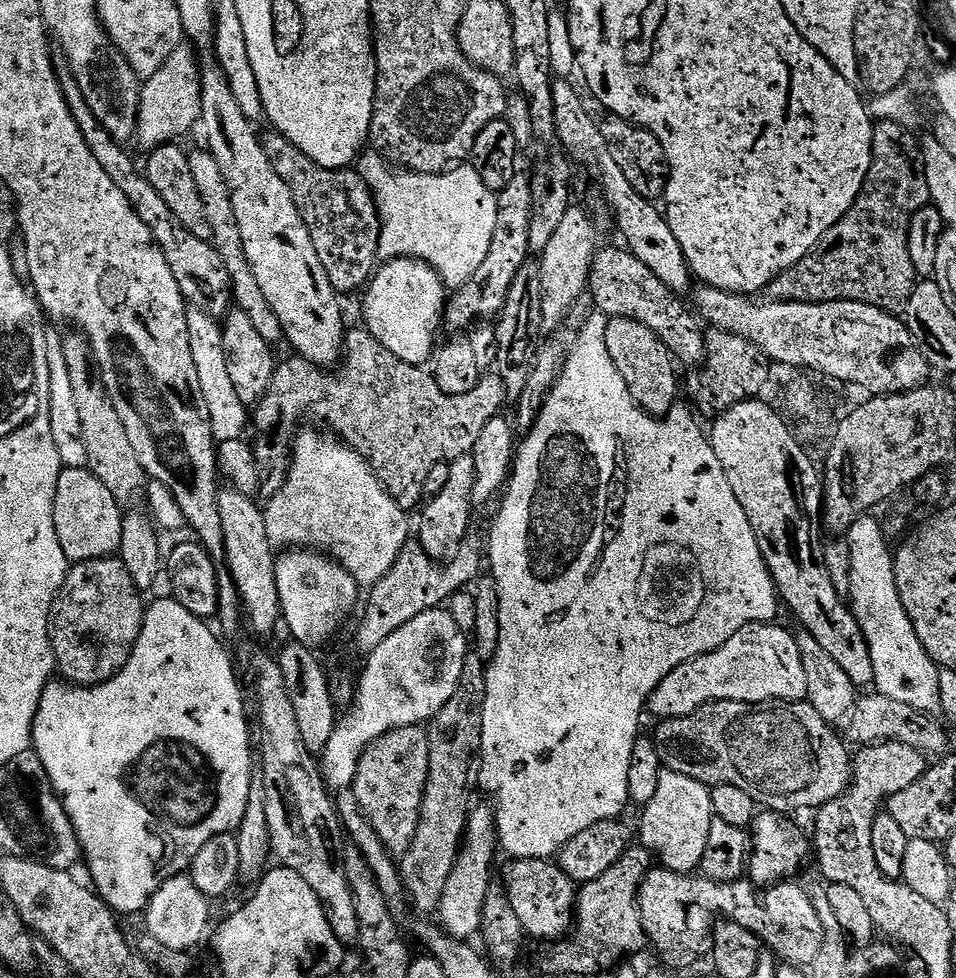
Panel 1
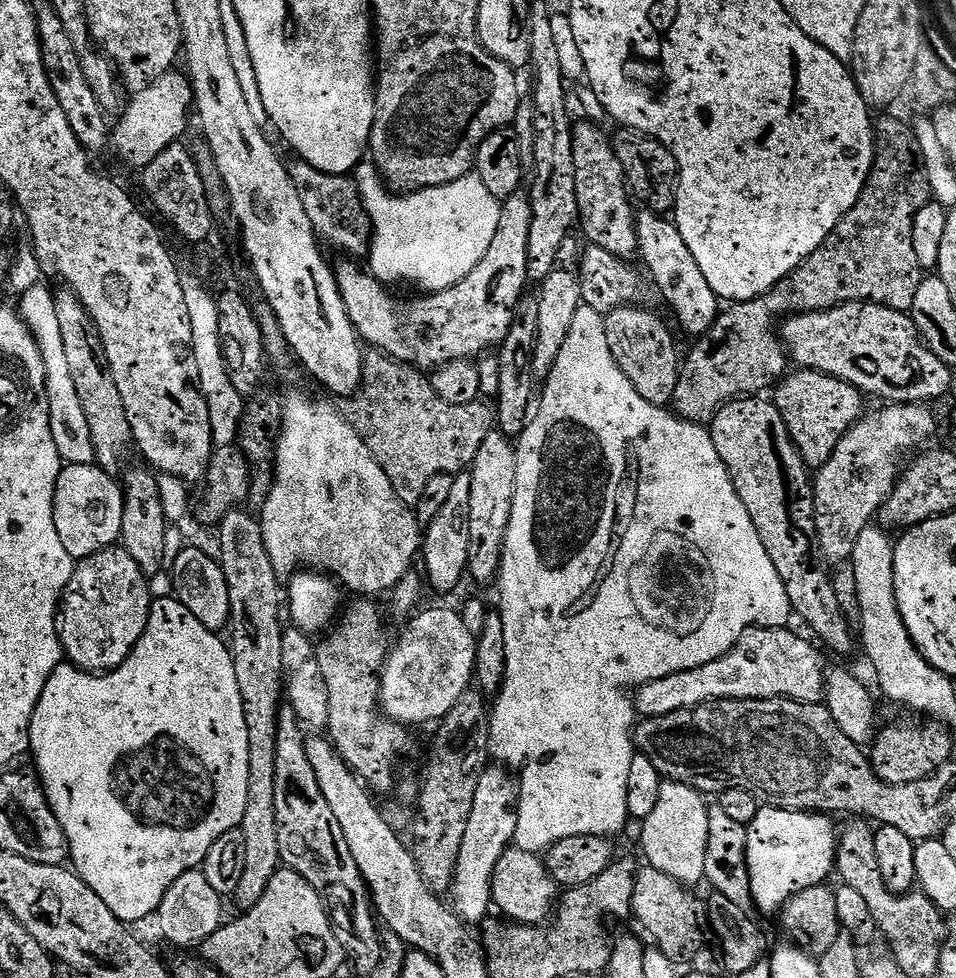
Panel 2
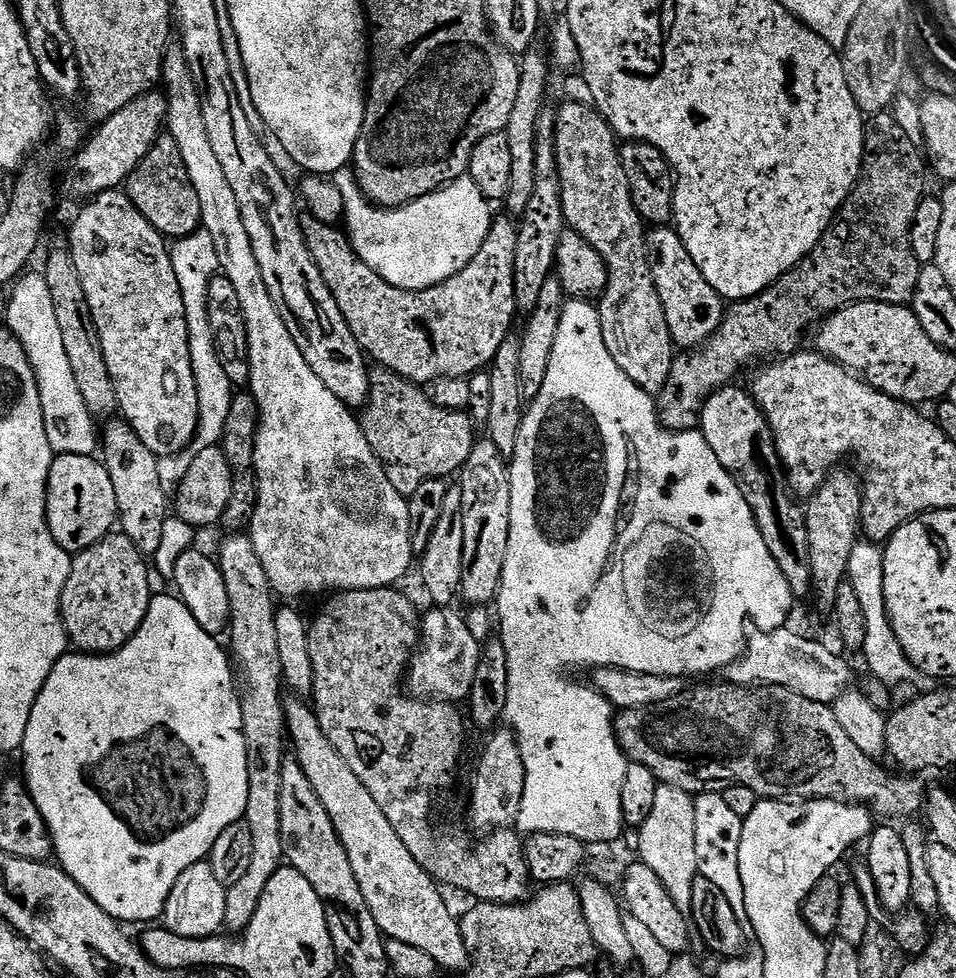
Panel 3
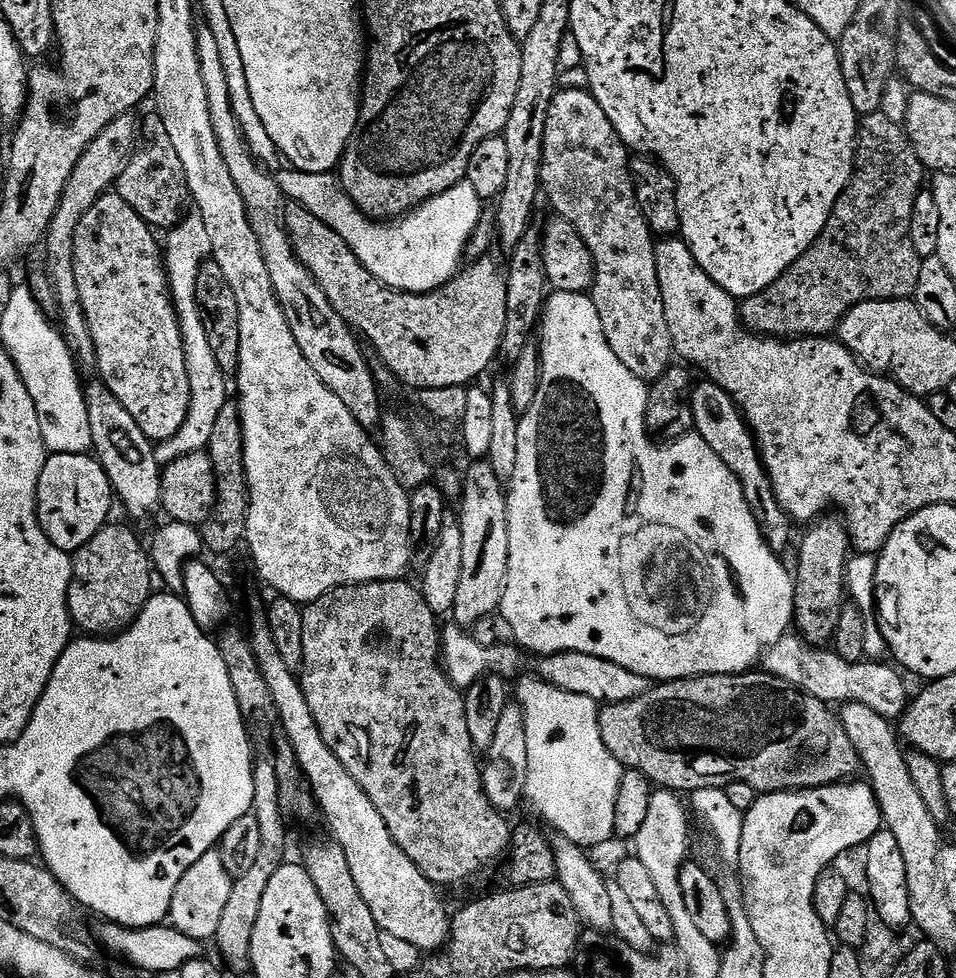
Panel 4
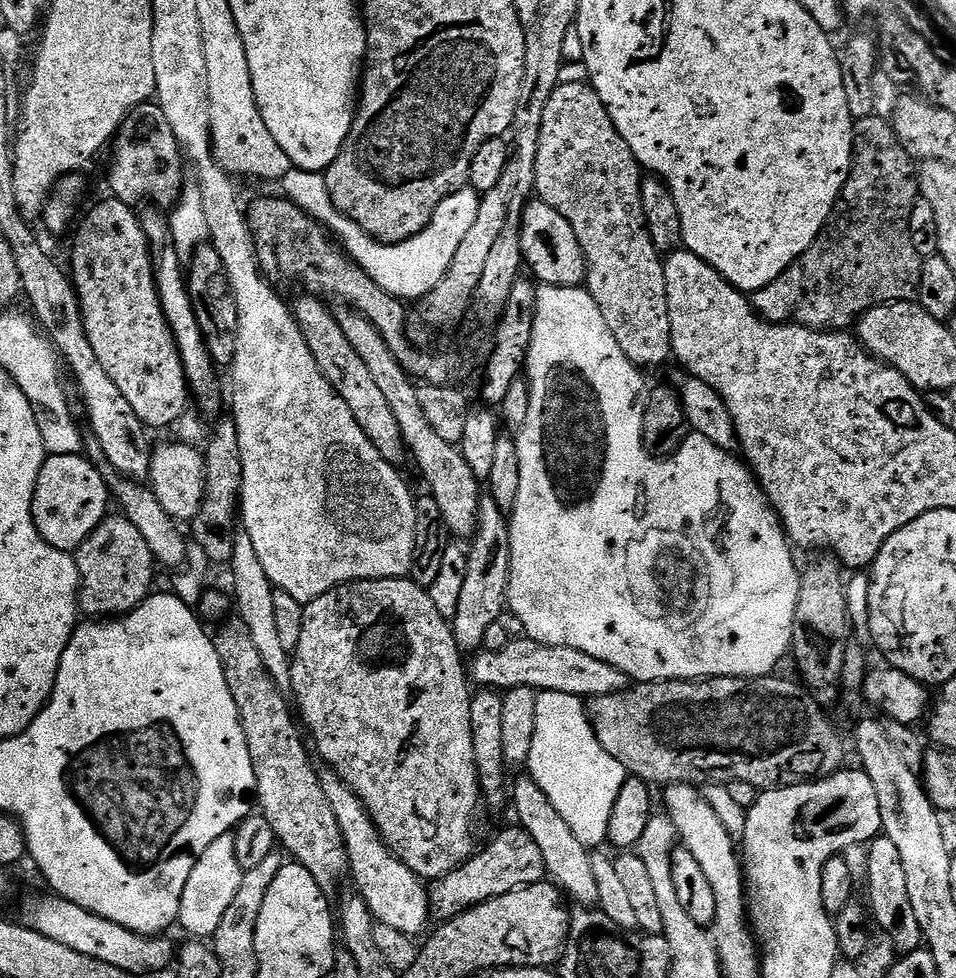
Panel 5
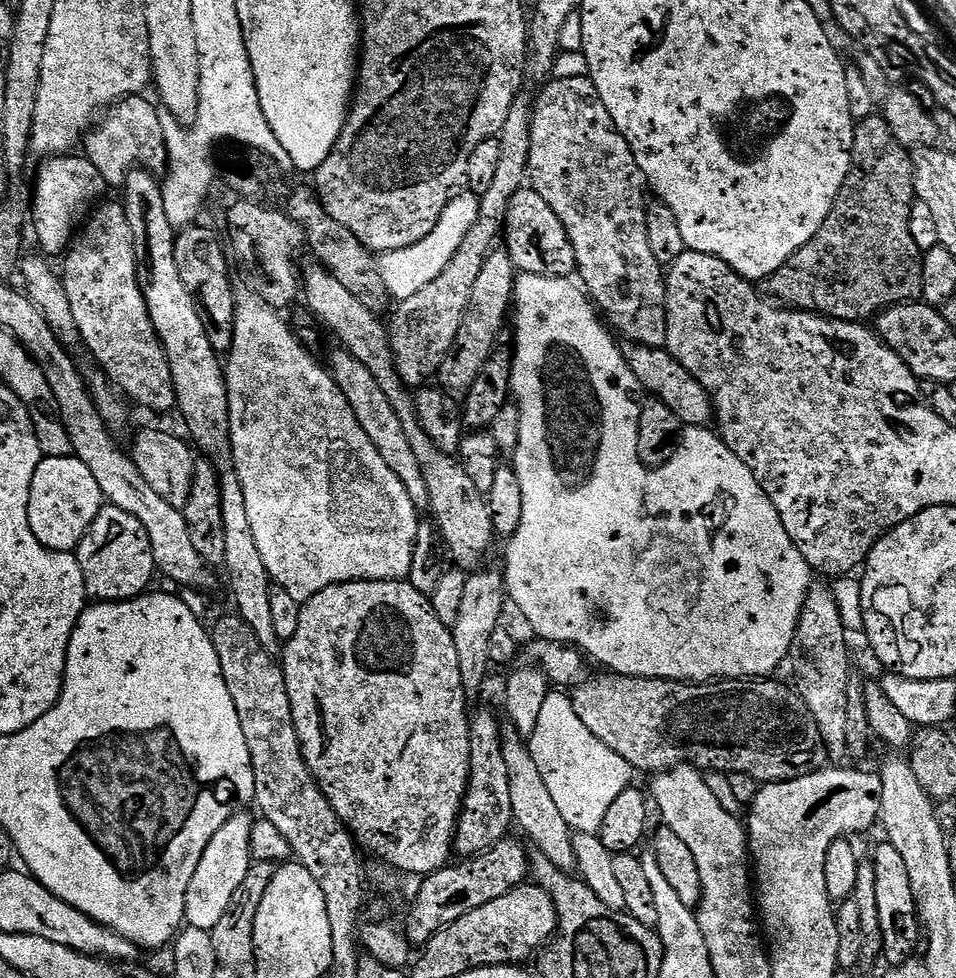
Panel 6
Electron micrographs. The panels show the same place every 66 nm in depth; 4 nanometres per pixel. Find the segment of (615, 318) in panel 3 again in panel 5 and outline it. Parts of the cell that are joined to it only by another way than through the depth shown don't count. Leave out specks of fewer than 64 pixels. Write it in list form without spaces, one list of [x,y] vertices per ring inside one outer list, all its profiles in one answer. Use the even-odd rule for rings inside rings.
[[[570,82],[569,84],[559,84],[550,94],[550,103],[546,105],[546,110],[542,110],[542,134],[538,134],[538,162],[536,163],[536,191],[535,195],[546,206],[554,206],[570,226],[574,226],[574,235],[578,238],[578,246],[582,246],[582,254],[588,263],[588,275],[586,277],[586,287],[588,293],[598,302],[598,310],[602,310],[602,318],[606,318],[606,326],[610,326],[610,334],[622,346],[622,354],[631,364],[639,366],[641,369],[656,368],[659,364],[664,364],[672,356],[672,331],[670,330],[670,310],[668,309],[668,295],[666,294],[666,278],[664,277],[664,260],[661,253],[656,251],[654,243],[651,242],[650,231],[647,230],[647,220],[643,214],[642,194],[640,193],[640,183],[642,181],[642,169],[640,163],[634,158],[630,146],[618,134],[602,98],[592,89],[591,83]]]

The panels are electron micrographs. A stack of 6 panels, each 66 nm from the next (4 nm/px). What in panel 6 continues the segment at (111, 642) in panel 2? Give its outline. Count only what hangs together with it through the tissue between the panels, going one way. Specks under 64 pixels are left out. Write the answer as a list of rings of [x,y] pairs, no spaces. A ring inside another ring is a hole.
[[[111,506],[101,508],[74,555],[84,575],[85,593],[96,602],[135,600],[149,591],[148,583],[157,575],[150,538],[146,538],[142,522],[134,514]]]

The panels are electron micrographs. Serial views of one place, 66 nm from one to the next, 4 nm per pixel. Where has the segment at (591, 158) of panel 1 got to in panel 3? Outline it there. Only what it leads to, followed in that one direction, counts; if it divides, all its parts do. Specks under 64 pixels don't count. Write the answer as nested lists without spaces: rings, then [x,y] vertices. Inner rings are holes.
[[[653,227],[648,232],[648,261],[658,298],[662,298],[662,310],[666,310],[666,326],[670,326],[673,345],[687,350],[711,338],[724,320],[726,304],[714,286],[702,278],[702,270],[694,266],[694,258],[690,258],[675,227]]]

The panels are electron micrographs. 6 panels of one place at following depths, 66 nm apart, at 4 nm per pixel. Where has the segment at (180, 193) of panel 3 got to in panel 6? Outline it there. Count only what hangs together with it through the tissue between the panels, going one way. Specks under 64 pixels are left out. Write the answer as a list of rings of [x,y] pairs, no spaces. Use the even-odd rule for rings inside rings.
[[[144,94],[128,96],[111,105],[98,127],[89,131],[83,141],[83,155],[92,163],[94,170],[102,174],[105,185],[123,186],[128,175],[134,171],[160,174],[168,166],[166,139],[163,138],[161,119],[158,118],[159,107],[155,103],[152,105],[146,97]]]

